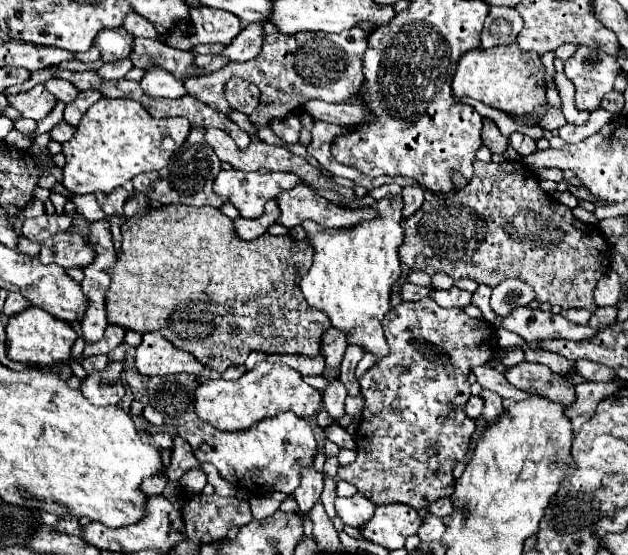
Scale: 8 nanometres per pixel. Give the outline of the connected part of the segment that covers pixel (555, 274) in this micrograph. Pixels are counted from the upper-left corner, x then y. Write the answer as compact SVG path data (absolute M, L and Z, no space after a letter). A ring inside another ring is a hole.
M475 161L475 173L463 191L453 195L431 195L425 191L425 203L415 215L401 221L405 239L399 247L399 259L409 269L421 269L429 275L445 273L457 279L473 279L479 285L497 287L503 279L519 279L533 287L535 301L567 307L583 307L595 311L593 287L609 271L611 247L595 227L581 225L573 213L549 193L545 193L537 177L521 161L483 163Z

